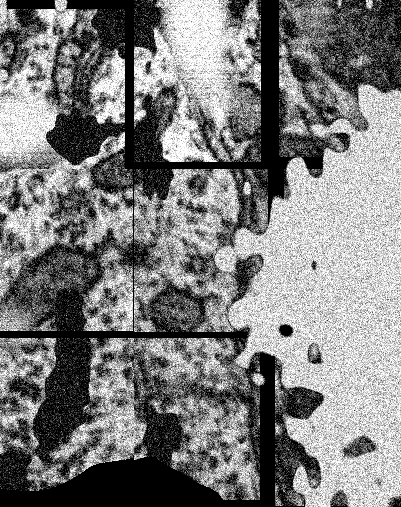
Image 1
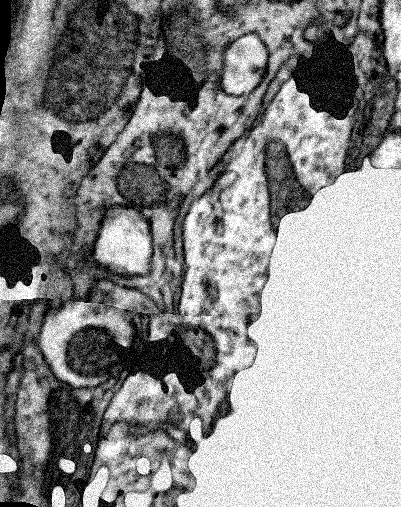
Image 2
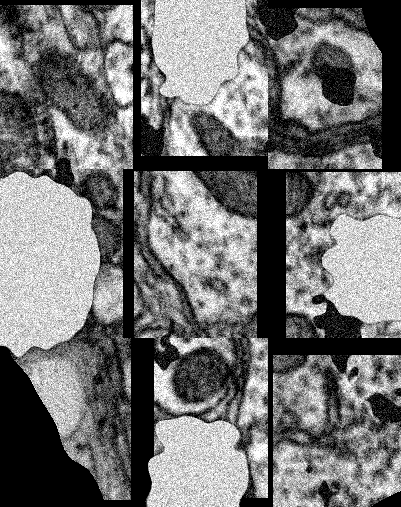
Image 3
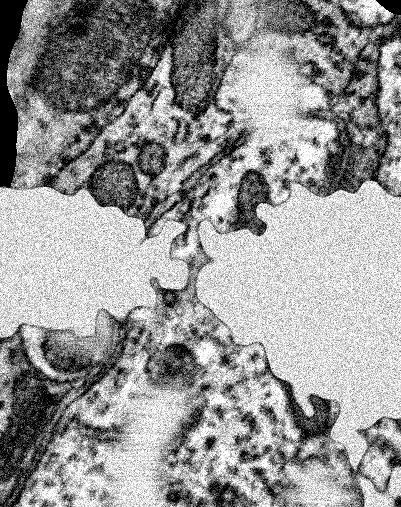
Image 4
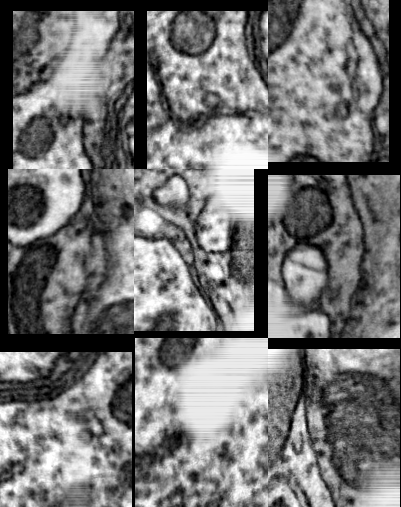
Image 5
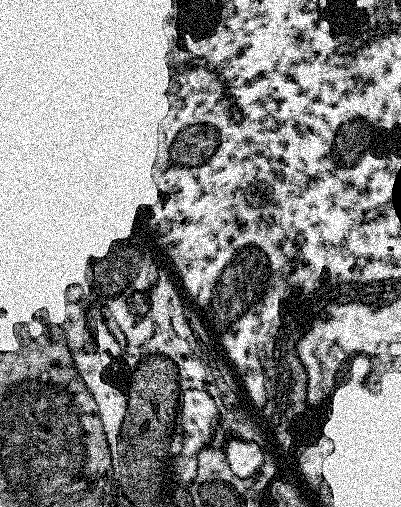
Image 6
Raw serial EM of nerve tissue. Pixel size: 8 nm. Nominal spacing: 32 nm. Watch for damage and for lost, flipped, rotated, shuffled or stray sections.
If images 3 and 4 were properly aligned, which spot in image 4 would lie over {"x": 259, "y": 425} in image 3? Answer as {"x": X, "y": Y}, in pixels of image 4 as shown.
{"x": 79, "y": 425}

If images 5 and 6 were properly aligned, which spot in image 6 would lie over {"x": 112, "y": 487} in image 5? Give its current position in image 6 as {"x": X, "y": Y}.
{"x": 278, "y": 182}

